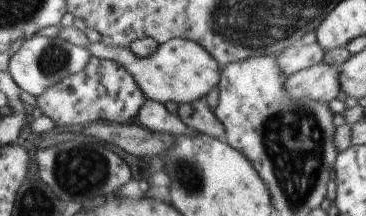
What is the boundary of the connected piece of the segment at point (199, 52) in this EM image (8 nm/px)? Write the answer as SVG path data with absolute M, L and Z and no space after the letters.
M172 39L159 46L159 49L149 57L137 57L131 47L111 47L106 43L92 43L88 50L92 56L110 59L120 63L141 86L149 100L157 100L162 104L176 102L184 104L204 99L212 88L221 82L223 69L214 55L200 43L190 39Z

